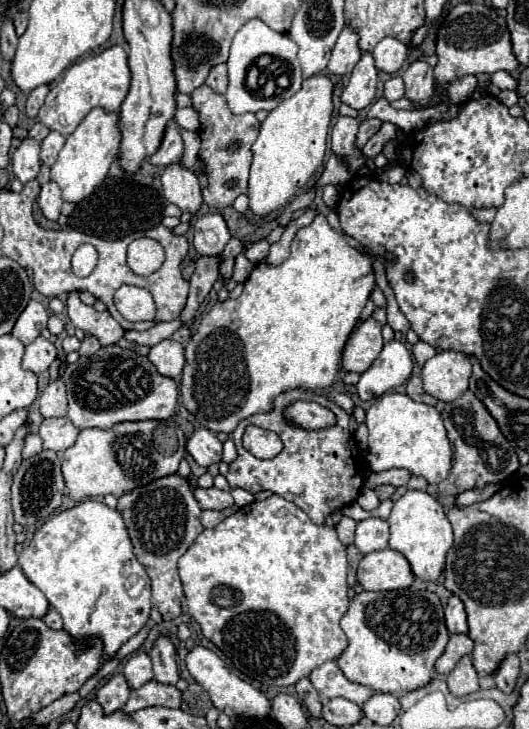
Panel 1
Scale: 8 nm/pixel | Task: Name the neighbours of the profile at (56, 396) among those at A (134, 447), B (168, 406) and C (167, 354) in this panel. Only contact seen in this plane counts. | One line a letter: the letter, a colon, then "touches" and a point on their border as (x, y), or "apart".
A: apart
B: touches (65, 395)
C: apart

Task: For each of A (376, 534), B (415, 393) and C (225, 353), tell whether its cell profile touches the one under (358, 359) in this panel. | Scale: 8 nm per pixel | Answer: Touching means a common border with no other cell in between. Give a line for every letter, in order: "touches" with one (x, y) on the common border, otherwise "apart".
A: apart
B: apart
C: touches (345, 344)

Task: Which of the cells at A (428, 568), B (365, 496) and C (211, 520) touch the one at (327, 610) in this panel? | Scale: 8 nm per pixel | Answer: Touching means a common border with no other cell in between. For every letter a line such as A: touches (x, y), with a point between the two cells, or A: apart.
A: apart
B: apart
C: touches (216, 525)

